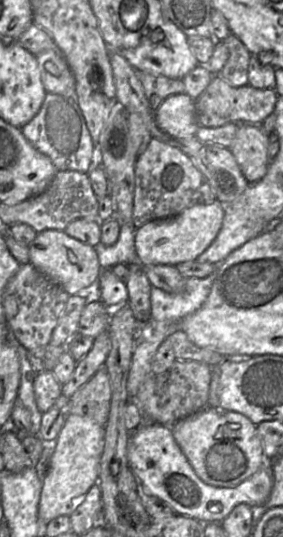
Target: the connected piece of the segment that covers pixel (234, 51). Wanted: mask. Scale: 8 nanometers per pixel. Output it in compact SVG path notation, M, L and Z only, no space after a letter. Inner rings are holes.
M232 33L223 40L229 50L229 58L219 76L234 87L248 85L248 66L252 54Z

